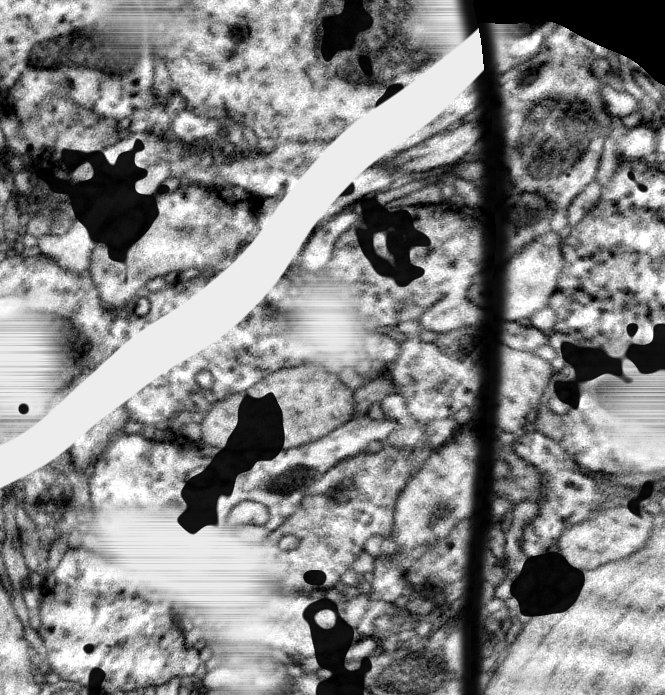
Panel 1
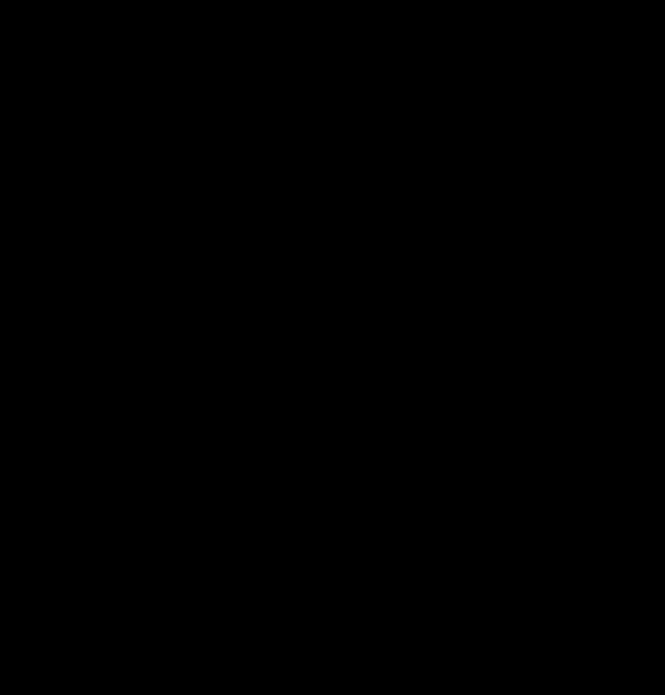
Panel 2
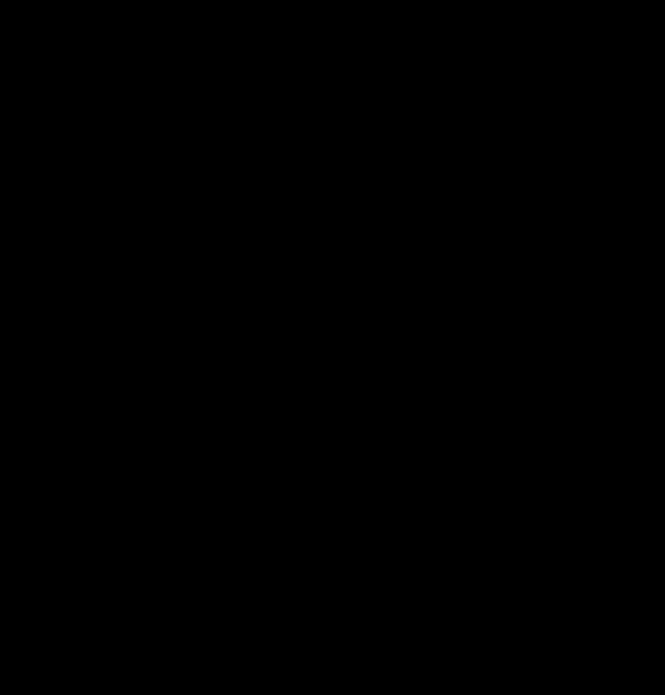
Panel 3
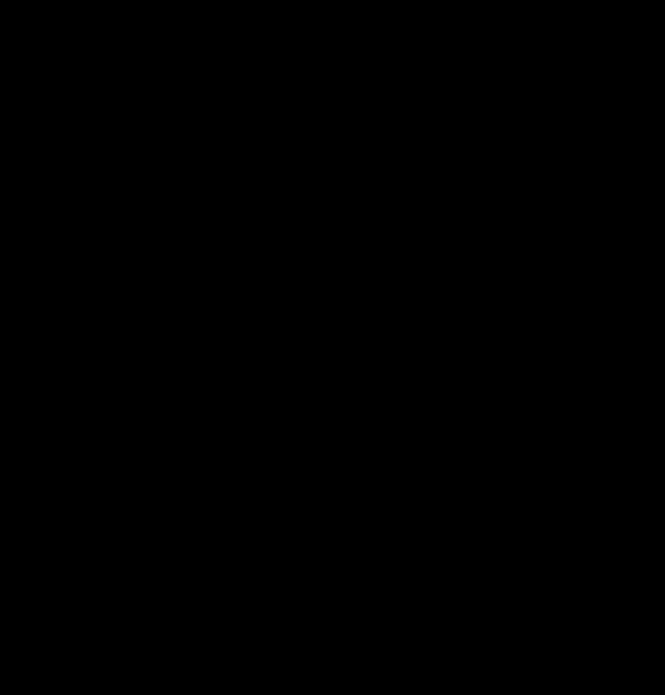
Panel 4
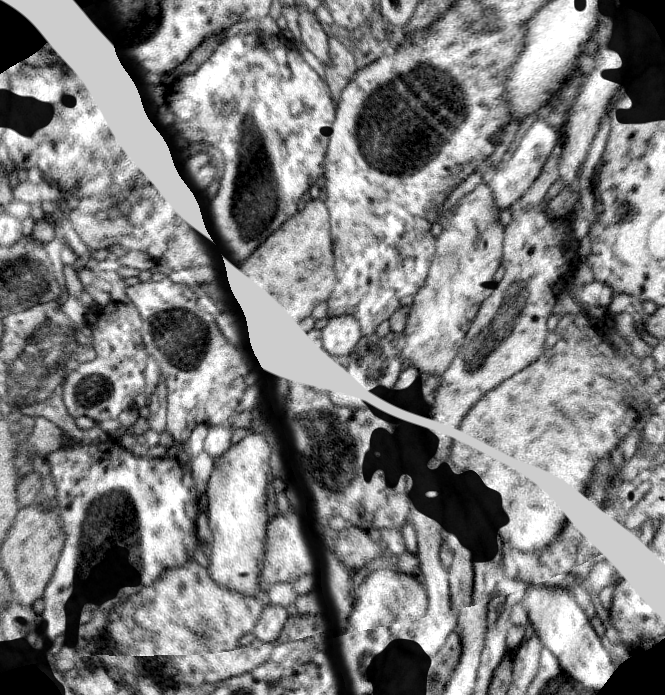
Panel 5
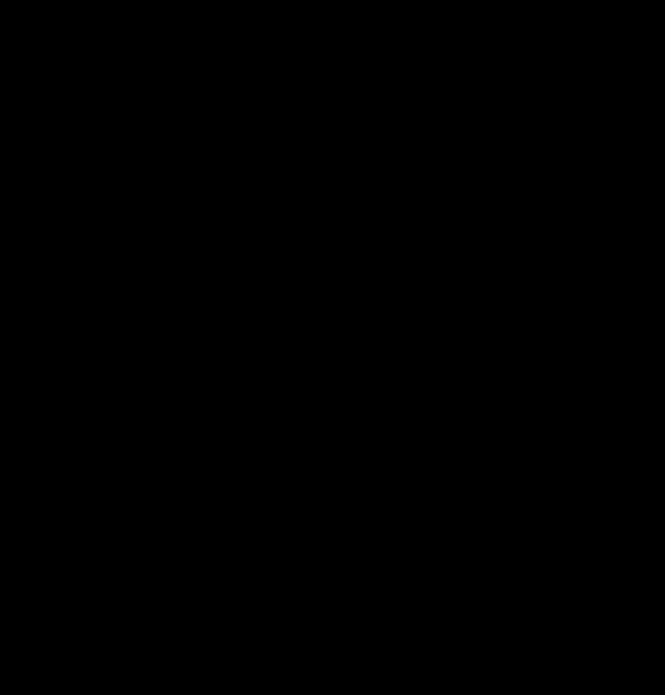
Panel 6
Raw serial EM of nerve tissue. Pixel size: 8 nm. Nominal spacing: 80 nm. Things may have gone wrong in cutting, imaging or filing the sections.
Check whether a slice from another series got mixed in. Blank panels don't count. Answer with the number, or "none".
none

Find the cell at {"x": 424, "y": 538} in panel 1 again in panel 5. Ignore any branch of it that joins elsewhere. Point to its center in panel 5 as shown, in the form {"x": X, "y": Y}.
{"x": 204, "y": 373}

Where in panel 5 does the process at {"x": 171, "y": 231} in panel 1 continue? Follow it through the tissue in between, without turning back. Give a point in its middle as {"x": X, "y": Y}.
{"x": 457, "y": 286}

